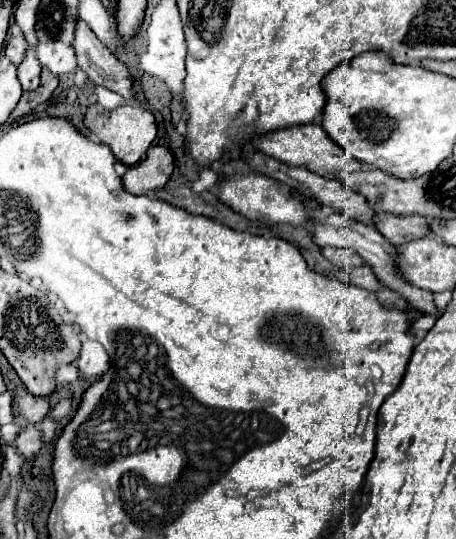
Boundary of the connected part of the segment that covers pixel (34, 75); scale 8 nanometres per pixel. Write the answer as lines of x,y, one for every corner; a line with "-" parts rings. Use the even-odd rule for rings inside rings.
32,48
26,50
24,60
18,64
18,80
24,90
36,90
40,84
40,62

